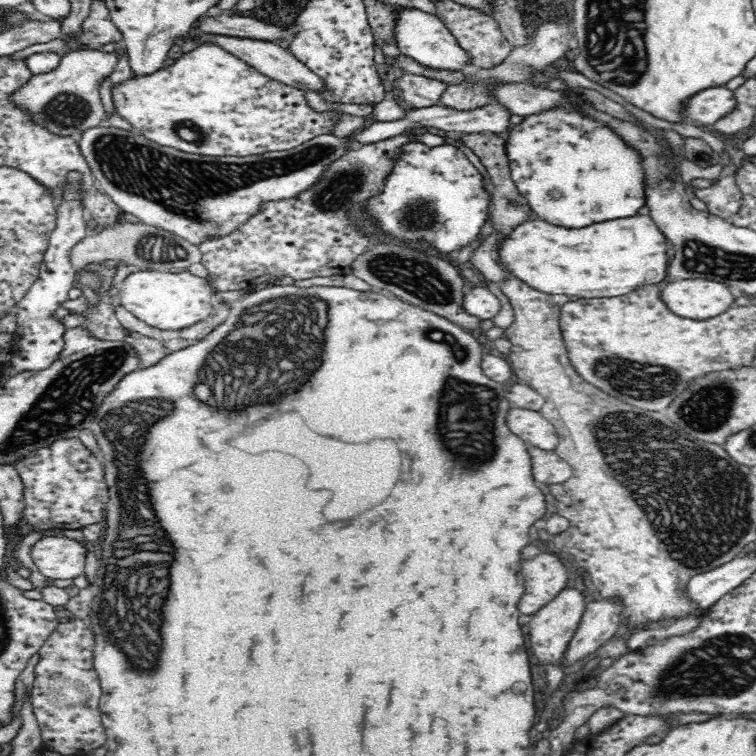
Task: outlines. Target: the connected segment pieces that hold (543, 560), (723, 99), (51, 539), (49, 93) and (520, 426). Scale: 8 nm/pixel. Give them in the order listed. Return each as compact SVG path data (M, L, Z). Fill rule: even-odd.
M552 552L524 560L522 574L526 578L526 592L518 604L518 610L528 615L537 613L568 586L568 572L569 569Z
M724 86L702 90L684 104L684 114L704 125L714 124L736 106L736 97L732 90Z
M46 536L30 550L30 556L45 578L72 580L84 573L86 547L64 536Z
M78 50L64 55L59 65L50 72L32 75L18 92L10 97L18 108L29 112L31 120L38 126L45 126L52 134L70 137L87 128L100 124L104 116L104 106L99 88L117 65L116 52L107 54L102 50Z
M510 408L506 424L525 443L540 450L554 450L558 446L558 433L554 425L539 411L526 408Z

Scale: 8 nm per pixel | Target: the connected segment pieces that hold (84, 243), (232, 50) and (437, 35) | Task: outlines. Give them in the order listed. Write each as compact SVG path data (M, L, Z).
M123 219L120 222L105 227L99 233L84 237L70 250L70 263L76 270L83 270L90 263L102 263L114 260L118 263L139 266L142 270L157 270L160 272L180 272L196 262L201 262L202 251L198 245L186 241L168 230L150 226L146 223L132 223Z
M203 33L200 37L199 46L202 46L202 44L216 44L223 50L226 50L229 54L240 58L243 62L248 63L250 66L253 66L256 70L258 70L258 72L260 72L260 74L263 74L272 80L278 80L278 82L284 85L296 88L304 94L308 90L312 90L312 92L319 94L325 90L323 80L320 79L318 75L314 74L308 66L299 62L298 58L294 57L288 50L281 48L278 43Z
M402 7L395 16L394 27L395 44L401 55L418 61L418 63L432 69L470 70L470 55L457 43L456 38L436 15L426 13L414 7Z

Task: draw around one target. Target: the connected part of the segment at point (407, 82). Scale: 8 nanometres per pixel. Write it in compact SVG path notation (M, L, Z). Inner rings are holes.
M404 73L395 78L395 101L406 111L438 105L446 88L442 80Z

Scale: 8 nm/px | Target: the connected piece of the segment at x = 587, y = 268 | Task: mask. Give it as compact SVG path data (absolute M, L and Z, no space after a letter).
M630 216L630 218L618 218L618 220L614 220L614 222L598 222L598 224L594 224L594 226L582 228L582 230L566 230L566 228L562 228L562 226L554 226L554 224L548 224L548 222L542 222L542 220L526 220L526 222L522 222L518 228L514 228L514 230L510 232L510 238L503 240L497 250L499 256L498 263L501 265L501 268L513 274L518 280L525 282L530 288L550 295L564 294L577 296L578 299L622 296L622 294L628 294L628 292L632 292L634 288L640 288L640 286L644 286L644 284L662 282L664 276L666 276L666 252L668 252L666 238L664 238L664 234L656 228L656 224L654 224L654 220L652 220L650 216Z

